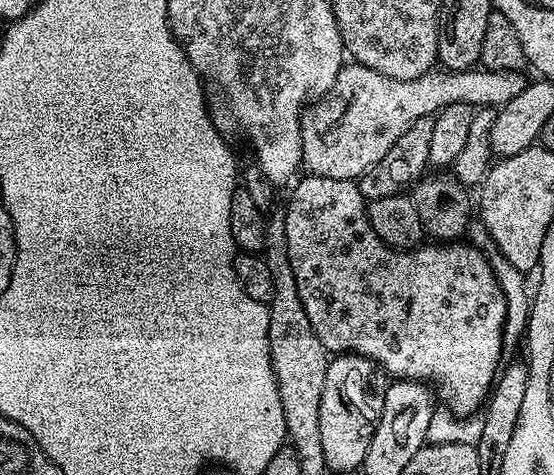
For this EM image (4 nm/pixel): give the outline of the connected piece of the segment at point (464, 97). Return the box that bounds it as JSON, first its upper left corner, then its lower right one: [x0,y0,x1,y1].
[301,65,529,181]

